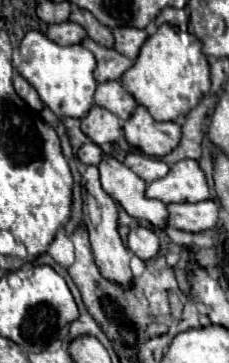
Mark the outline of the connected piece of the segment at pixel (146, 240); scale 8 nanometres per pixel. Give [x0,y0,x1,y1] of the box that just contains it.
[128,226,160,260]

